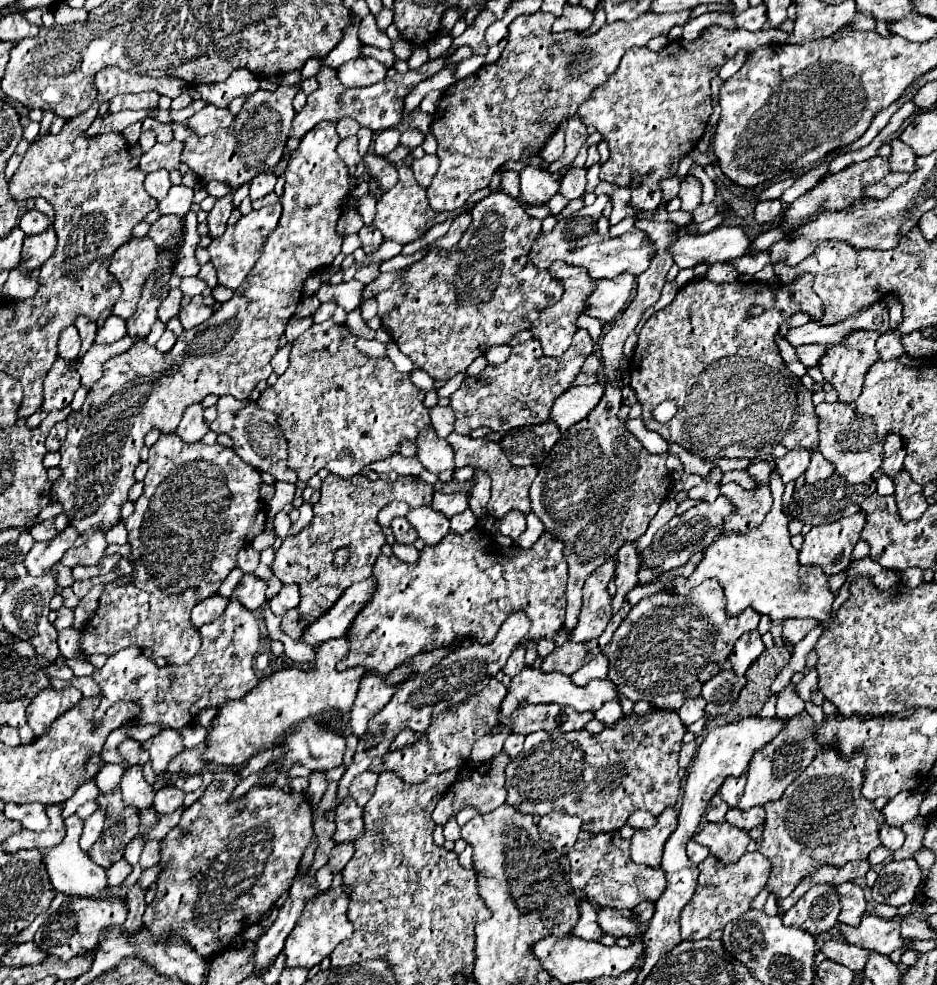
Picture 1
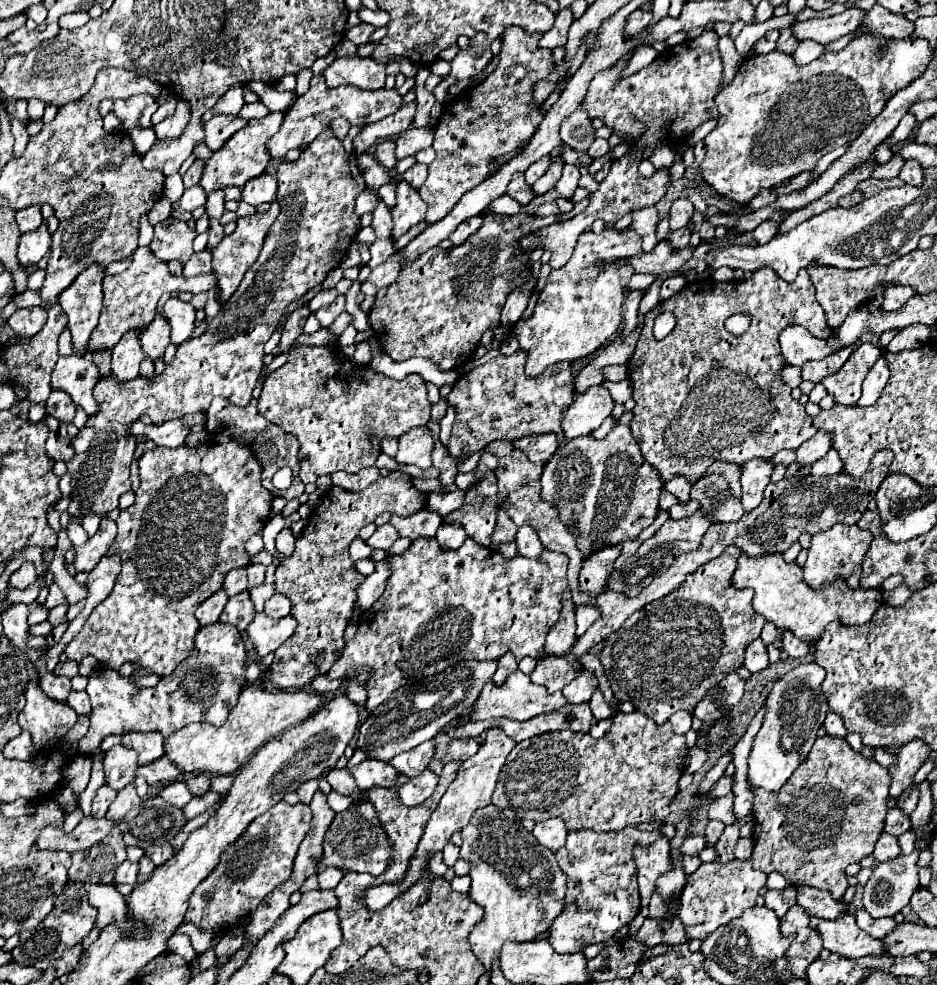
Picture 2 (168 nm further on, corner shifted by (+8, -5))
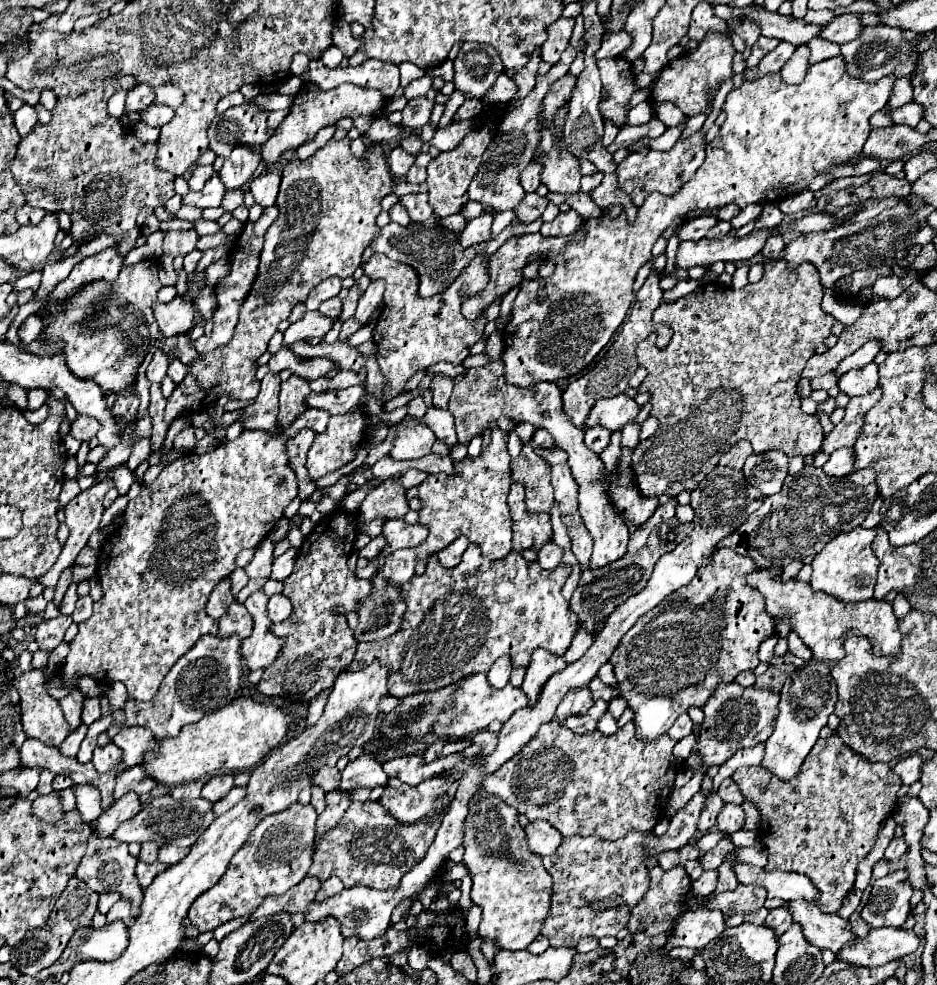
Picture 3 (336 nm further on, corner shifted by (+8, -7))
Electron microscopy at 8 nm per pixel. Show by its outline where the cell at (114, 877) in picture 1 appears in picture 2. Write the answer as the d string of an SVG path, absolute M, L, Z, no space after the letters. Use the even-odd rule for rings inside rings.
M126 860L126 862L122 862L118 866L114 880L116 880L116 884L130 884L130 886L134 886L136 878L138 878L138 864Z

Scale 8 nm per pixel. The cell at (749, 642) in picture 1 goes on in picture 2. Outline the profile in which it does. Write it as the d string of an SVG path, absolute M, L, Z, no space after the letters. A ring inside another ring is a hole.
M758 638L754 640L748 648L746 648L746 668L750 672L760 672L764 668L768 668L770 662L768 662L768 652L766 652L766 646L764 642Z

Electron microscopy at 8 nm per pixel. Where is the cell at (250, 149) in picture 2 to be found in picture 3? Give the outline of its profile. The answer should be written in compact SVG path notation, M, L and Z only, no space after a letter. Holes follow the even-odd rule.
M234 148L230 158L224 162L224 166L220 168L218 176L222 178L222 184L226 190L236 190L236 188L242 188L256 172L256 168L260 166L262 162L262 156L256 150L252 148Z

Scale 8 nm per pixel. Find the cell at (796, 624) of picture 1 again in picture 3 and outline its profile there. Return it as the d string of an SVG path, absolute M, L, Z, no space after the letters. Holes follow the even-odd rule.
M794 632L788 634L788 644L790 644L790 652L792 652L794 656L798 656L798 658L802 658L802 660L810 660L810 658L812 658L810 648L808 648Z

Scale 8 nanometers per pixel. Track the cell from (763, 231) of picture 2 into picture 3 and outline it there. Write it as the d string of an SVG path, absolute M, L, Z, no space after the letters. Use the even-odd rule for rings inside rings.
M774 232L774 236L770 236L770 240L766 240L764 248L762 248L762 254L764 258L768 260L774 260L774 258L780 258L782 254L782 248L784 248L784 242L782 242L782 236L778 232Z

